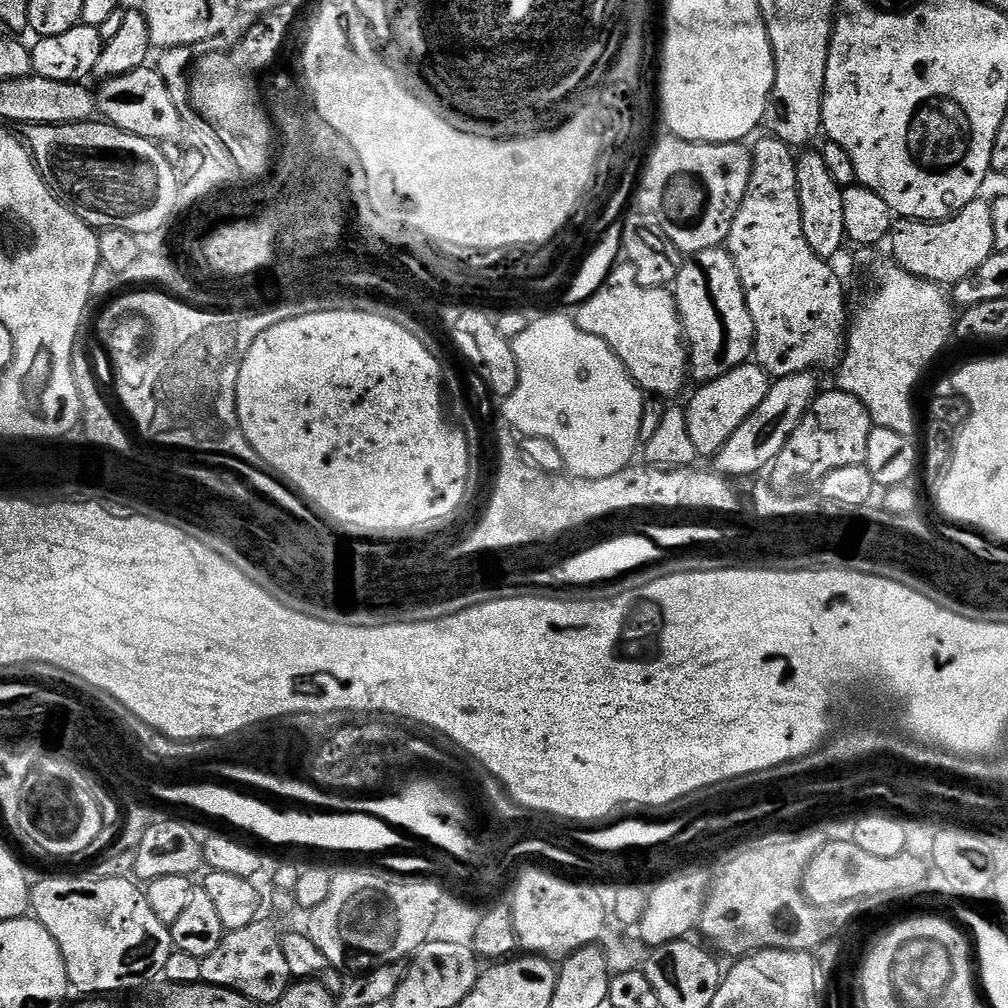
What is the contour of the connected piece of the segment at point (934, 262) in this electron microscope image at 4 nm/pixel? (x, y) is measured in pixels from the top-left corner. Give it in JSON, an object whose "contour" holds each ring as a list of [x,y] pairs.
{"contour":[[[984,198],[972,200],[949,220],[925,222],[897,219],[892,225],[890,245],[895,263],[919,280],[930,280],[941,286],[962,282],[974,274],[996,251],[994,246],[994,214],[992,205]]]}

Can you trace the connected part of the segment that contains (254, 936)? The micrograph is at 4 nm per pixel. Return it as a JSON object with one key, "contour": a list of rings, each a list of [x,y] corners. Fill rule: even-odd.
{"contour":[[[257,922],[242,926],[242,930],[225,932],[222,943],[200,960],[202,981],[226,990],[234,990],[250,998],[257,1006],[264,1004],[279,1005],[282,994],[286,994],[288,985],[293,979],[286,954],[282,950],[282,936],[268,924]]]}

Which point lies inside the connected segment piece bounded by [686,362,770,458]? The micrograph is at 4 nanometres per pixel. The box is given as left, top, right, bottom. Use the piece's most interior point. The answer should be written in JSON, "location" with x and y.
{"location":[717,409]}

